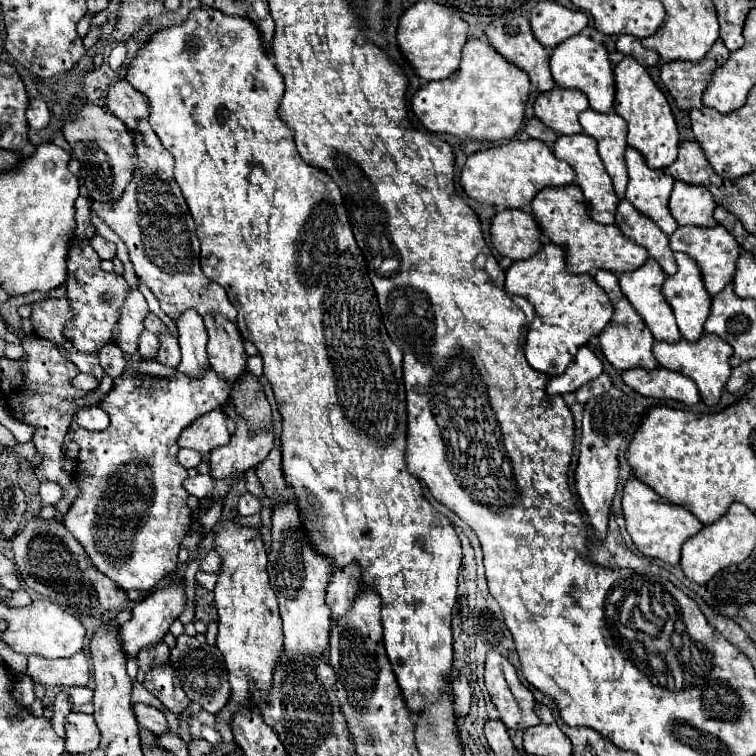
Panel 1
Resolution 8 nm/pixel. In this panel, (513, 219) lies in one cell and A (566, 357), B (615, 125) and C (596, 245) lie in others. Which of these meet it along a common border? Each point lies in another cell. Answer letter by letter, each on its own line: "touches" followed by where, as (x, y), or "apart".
A: touches (529, 257)
B: apart
C: touches (536, 220)

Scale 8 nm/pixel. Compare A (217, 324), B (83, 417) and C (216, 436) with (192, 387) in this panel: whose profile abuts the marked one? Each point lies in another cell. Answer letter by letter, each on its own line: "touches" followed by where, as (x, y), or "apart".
A: touches (221, 374)
B: touches (100, 429)
C: touches (191, 422)

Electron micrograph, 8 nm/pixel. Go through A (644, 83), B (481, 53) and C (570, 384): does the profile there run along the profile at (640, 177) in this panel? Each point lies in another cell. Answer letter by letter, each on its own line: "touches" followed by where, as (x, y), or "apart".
A: touches (644, 158)
B: apart
C: apart

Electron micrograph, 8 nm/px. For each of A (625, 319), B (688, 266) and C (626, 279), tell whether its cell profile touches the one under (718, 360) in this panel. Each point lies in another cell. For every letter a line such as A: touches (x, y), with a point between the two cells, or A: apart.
A: touches (653, 354)
B: touches (691, 340)
C: touches (668, 341)

